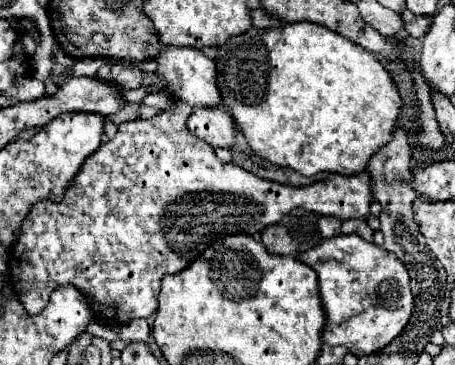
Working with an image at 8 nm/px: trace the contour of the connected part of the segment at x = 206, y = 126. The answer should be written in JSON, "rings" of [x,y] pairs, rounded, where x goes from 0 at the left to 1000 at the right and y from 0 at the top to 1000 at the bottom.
{"rings":[[[429,296],[411,345],[468,405],[512,405],[516,395],[516,334],[490,296]]]}

